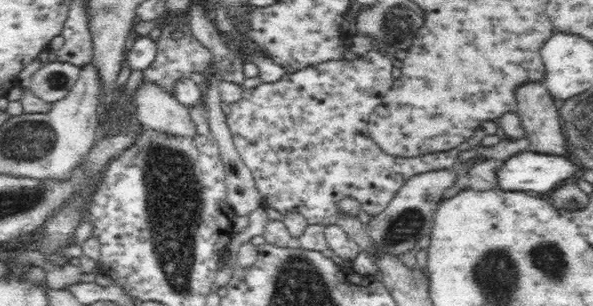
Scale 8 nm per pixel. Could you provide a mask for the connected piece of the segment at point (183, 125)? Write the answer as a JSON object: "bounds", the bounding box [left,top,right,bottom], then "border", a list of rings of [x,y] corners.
{"bounds":[130,81,196,137],"border":[[[151,81],[140,82],[135,87],[137,90],[130,102],[135,106],[136,118],[143,129],[185,137],[196,135],[188,108],[175,96]]]}

